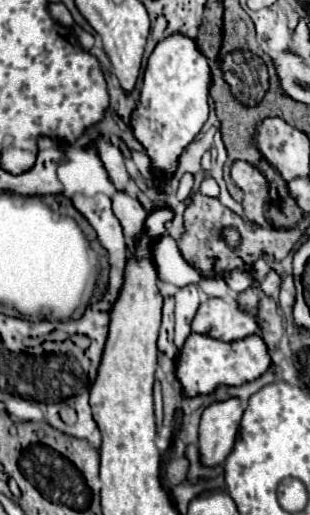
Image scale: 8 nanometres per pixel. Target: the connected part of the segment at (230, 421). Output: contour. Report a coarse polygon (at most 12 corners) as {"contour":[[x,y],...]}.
{"contour":[[239,398],[211,402],[199,426],[205,466],[221,464],[235,444]]}

